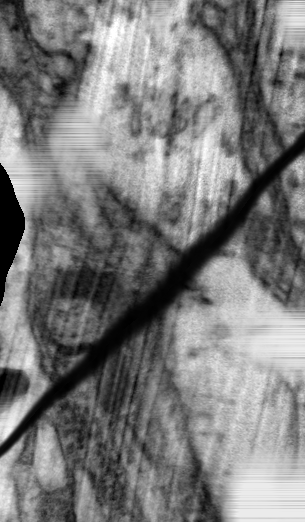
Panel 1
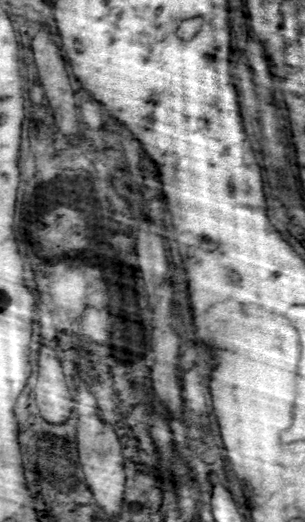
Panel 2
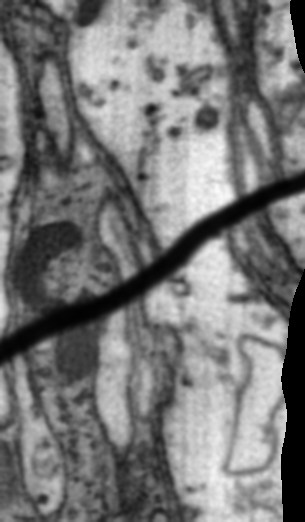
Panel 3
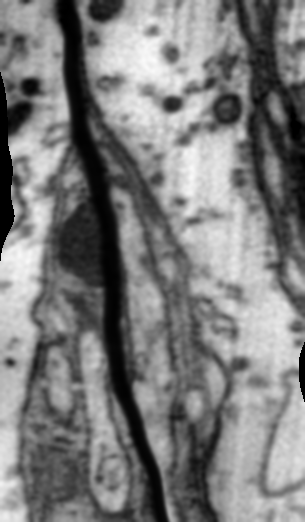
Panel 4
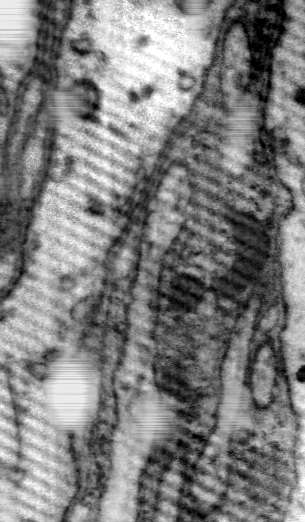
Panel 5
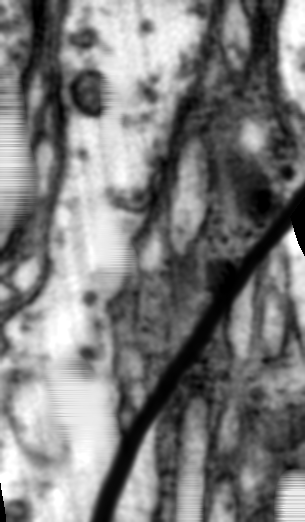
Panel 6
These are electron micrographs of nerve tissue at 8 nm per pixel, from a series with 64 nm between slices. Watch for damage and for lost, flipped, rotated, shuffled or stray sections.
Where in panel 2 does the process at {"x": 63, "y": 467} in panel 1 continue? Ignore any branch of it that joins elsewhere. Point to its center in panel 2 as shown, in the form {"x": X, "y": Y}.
{"x": 53, "y": 399}

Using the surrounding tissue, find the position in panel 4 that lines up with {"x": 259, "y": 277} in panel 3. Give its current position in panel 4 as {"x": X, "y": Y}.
{"x": 304, "y": 306}

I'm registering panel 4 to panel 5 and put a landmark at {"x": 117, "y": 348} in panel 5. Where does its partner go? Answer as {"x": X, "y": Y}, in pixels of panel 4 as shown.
{"x": 176, "y": 355}

